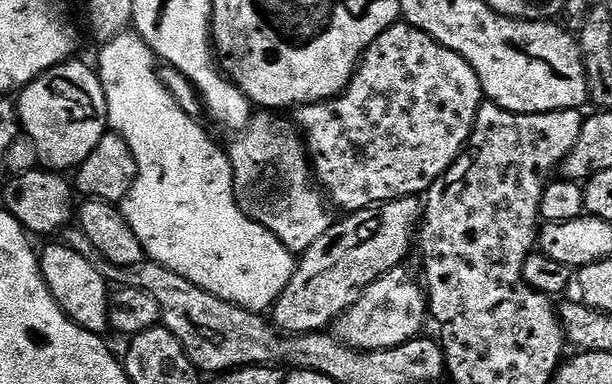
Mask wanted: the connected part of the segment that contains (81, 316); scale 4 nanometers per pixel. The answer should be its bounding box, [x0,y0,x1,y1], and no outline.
[39,241,109,333]

